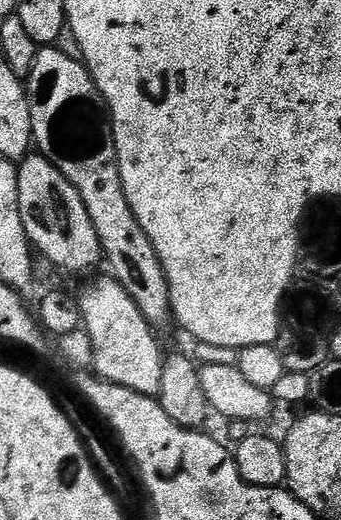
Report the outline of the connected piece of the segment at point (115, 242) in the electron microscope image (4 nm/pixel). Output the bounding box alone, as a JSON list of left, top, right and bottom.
[26,45,172,329]

